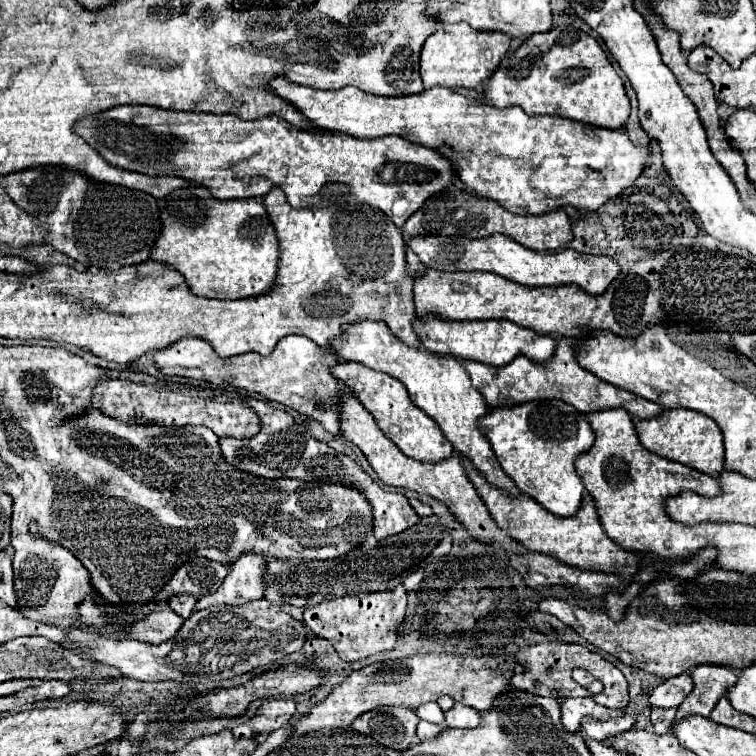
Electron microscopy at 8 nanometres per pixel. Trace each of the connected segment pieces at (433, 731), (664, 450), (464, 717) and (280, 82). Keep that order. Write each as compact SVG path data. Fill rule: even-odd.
M419 722L417 726L417 736L419 738L433 738L437 736L437 732L441 732L441 726L439 724L429 724L429 722Z
M673 408L673 410L665 410L657 418L639 420L639 422L635 430L637 430L639 442L649 452L681 462L685 466L691 466L703 474L709 474L715 478L721 476L723 472L723 434L719 426L705 414L699 414L695 410L685 410L685 408ZM639 422L641 422L641 430L639 430Z
M453 704L451 710L445 712L445 726L453 728L473 728L479 724L479 712L475 708Z
M285 78L273 80L271 88L277 96L295 104L295 108L319 128L351 134L355 138L381 138L387 134L397 134L405 136L409 142L437 148L455 164L459 178L469 190L477 192L477 196L497 200L513 214L541 214L567 204L597 210L609 198L615 198L629 188L641 176L647 158L651 156L651 146L635 146L623 128L607 130L561 116L529 116L519 106L495 108L487 102L473 102L467 96L443 86L433 86L421 94L401 98L367 94L355 86L345 86L341 90L313 90L291 84Z

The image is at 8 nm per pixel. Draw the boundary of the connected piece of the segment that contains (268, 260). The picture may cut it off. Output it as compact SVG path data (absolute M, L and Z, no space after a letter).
M189 186L161 198L161 222L165 228L151 258L177 268L197 296L243 300L275 288L279 240L259 198L219 200L203 186Z

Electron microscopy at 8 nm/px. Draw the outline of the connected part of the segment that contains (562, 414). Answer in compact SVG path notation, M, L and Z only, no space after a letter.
M535 400L491 410L481 418L481 432L489 440L505 474L523 494L529 494L557 516L573 516L581 508L585 486L575 470L575 458L595 442L585 414L561 400Z

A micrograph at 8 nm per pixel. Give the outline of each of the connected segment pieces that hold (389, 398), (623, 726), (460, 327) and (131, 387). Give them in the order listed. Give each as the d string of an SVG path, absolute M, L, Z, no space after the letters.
M339 362L337 366L331 368L331 374L339 380L343 380L349 390L361 400L361 404L373 414L373 418L377 420L379 428L399 446L399 450L403 454L407 454L409 458L415 458L419 462L441 462L447 460L453 454L453 446L447 442L447 438L443 436L441 428L437 426L437 422L433 422L433 418L429 418L421 408L417 408L407 394L407 388L395 380L393 376L379 372L379 370L371 370L359 362Z
M627 714L623 718L617 718L617 720L593 720L593 718L587 716L585 720L581 720L581 728L589 738L605 742L609 736L617 736L617 734L633 728L635 720L637 718L631 716L631 714Z
M425 318L415 320L415 332L421 344L435 354L451 354L459 360L477 360L489 366L505 366L517 356L527 356L535 364L543 364L553 358L555 340L551 336L541 336L529 328L517 326L509 320L467 320L467 322L451 322L441 318Z
M103 380L93 390L93 406L103 414L113 416L127 424L161 424L161 426L183 426L183 424L201 424L211 428L217 436L249 438L259 432L257 414L243 402L217 402L205 400L189 394L179 394L161 388L157 392L155 384L135 384L129 380Z

